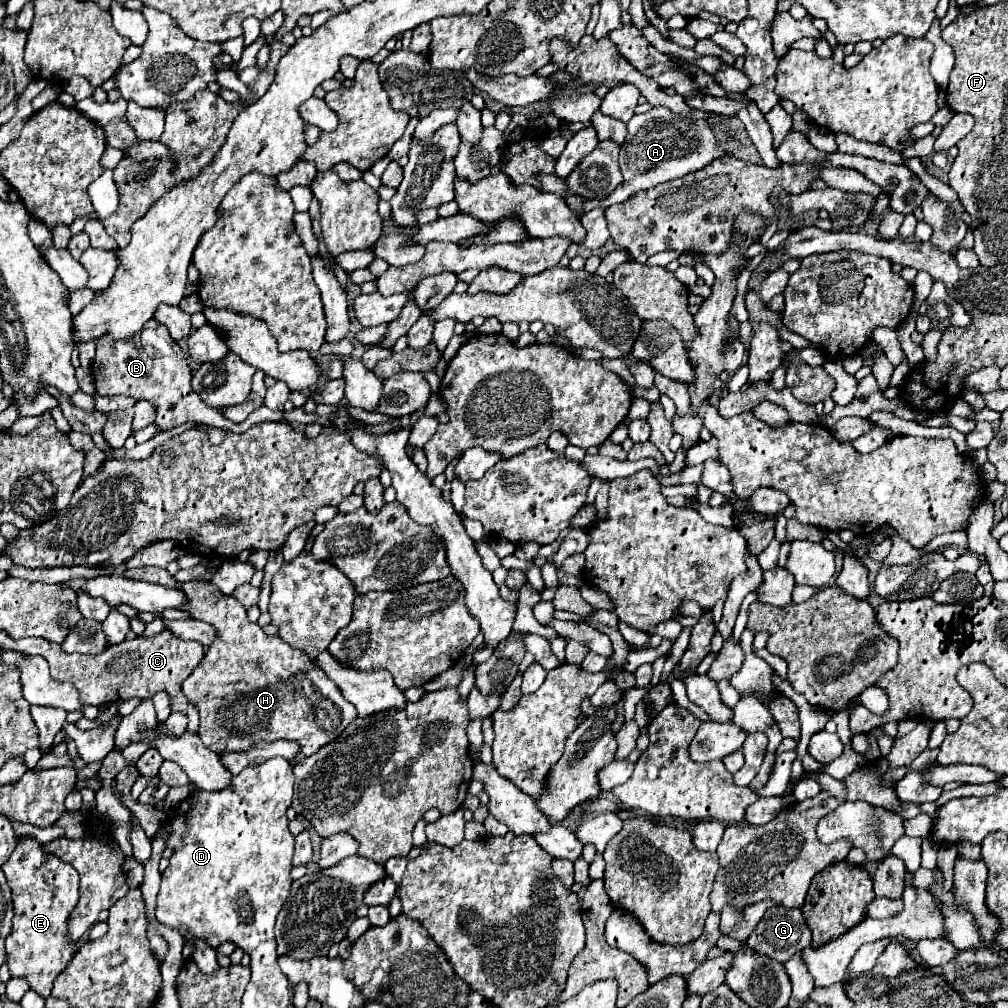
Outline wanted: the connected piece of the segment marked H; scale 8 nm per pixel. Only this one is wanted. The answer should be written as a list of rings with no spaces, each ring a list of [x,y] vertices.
[[[196,580],[184,582],[180,590],[188,602],[178,610],[216,628],[216,640],[182,684],[184,696],[200,710],[198,736],[210,750],[248,750],[262,740],[294,740],[300,746],[294,767],[338,738],[358,718],[356,708],[344,700],[338,686],[302,650],[286,646],[278,636],[264,634],[256,622],[248,620],[246,608],[234,596],[222,594],[212,582]]]

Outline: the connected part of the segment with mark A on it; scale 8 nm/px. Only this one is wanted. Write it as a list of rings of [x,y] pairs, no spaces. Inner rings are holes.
[[[654,106],[650,112],[642,116],[632,116],[628,122],[628,134],[620,148],[620,166],[622,174],[626,178],[624,186],[614,190],[606,202],[594,202],[584,200],[584,212],[592,208],[608,208],[612,204],[620,204],[632,194],[648,188],[656,188],[658,184],[670,182],[674,178],[680,178],[688,172],[696,172],[706,168],[714,158],[724,154],[728,150],[728,142],[736,140],[734,136],[728,136],[726,140],[720,138],[720,130],[716,124],[712,124],[706,118],[686,118],[670,112],[666,106]]]

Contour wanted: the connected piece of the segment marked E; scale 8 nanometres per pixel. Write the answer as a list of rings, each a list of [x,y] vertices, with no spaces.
[[[32,836],[18,838],[14,854],[2,864],[2,870],[12,888],[14,902],[12,932],[6,938],[10,972],[12,976],[26,978],[34,992],[48,998],[52,982],[78,952],[78,944],[68,938],[68,918],[80,898],[80,876],[56,854],[46,852],[44,844]]]

